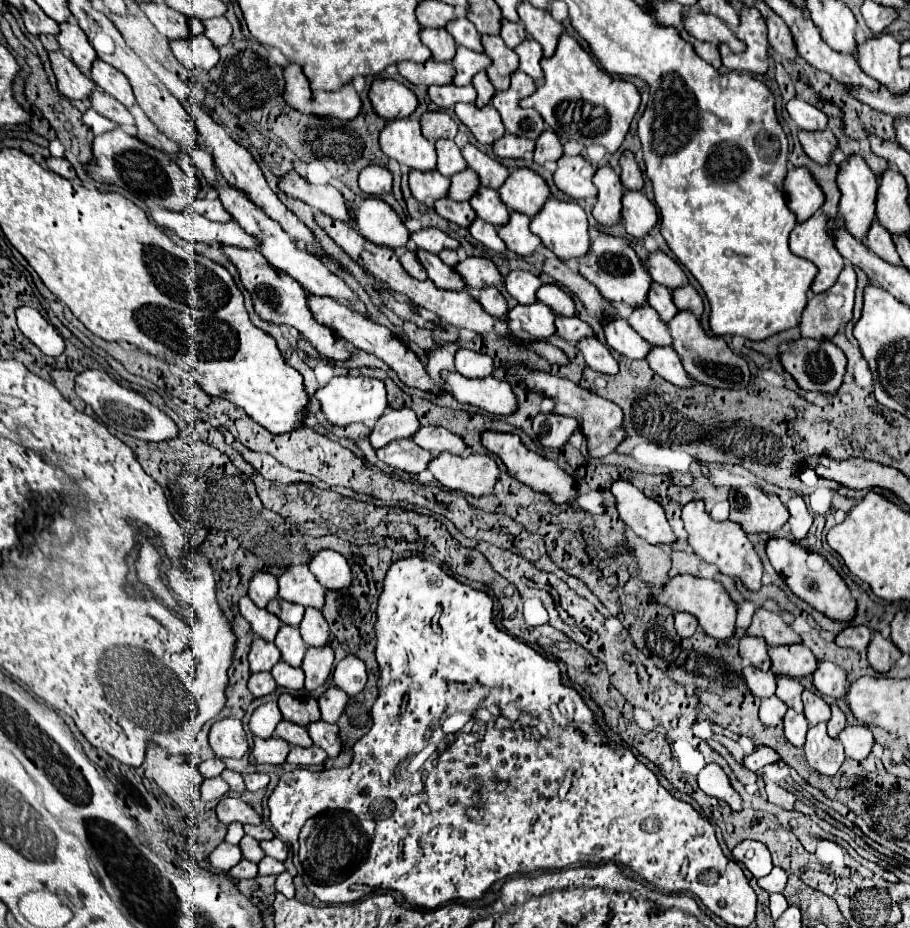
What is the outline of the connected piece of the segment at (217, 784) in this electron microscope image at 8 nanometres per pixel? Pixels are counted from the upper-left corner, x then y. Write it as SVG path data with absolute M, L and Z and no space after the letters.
M216 776L216 778L206 778L204 782L202 782L202 800L204 802L210 802L210 800L220 800L222 796L226 796L228 794L228 784L220 778L220 776Z

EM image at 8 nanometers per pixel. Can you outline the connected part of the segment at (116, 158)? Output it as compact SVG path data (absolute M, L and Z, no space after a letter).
M120 128L96 136L92 142L92 152L94 158L86 166L90 176L104 184L116 184L128 190L130 194L138 196L140 200L146 200L150 196L164 198L168 194L168 208L186 210L200 192L198 180L190 178L184 170L180 170L176 162L172 162L162 150L156 150L134 136L128 136Z

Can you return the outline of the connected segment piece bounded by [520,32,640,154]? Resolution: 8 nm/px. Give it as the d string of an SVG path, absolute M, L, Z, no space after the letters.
M566 32L560 36L560 42L558 42L558 48L554 52L552 58L542 58L542 70L544 70L544 84L538 86L538 90L528 96L528 100L522 100L522 108L534 108L540 112L540 116L544 118L546 126L552 128L558 138L562 142L580 142L584 146L592 146L592 144L600 144L604 146L610 154L614 154L620 144L624 142L624 136L630 128L630 122L640 106L640 92L636 90L634 84L618 78L618 76L612 76L608 74L606 70L602 70L594 58L572 38L568 36Z

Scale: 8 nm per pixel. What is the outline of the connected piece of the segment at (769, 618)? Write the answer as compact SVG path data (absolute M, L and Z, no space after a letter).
M758 608L754 612L752 622L746 628L746 634L764 638L768 646L782 646L782 644L800 642L800 636L788 628L788 624L780 618L780 614L770 612L766 608Z

